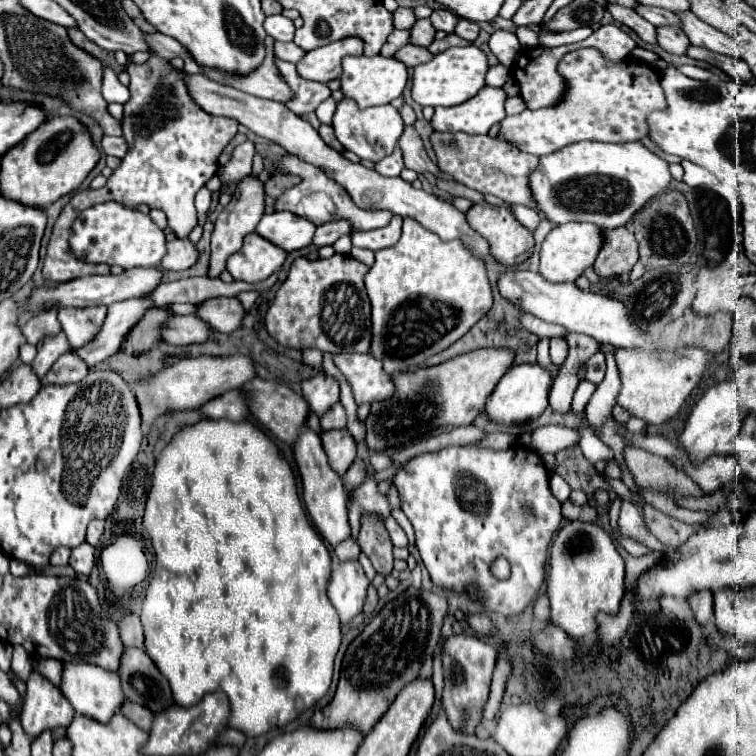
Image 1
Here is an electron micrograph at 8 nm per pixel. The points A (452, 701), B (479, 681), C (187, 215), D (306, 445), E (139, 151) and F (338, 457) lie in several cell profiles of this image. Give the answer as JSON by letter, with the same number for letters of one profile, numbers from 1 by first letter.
{"A":1,"B":1,"C":2,"D":3,"E":2,"F":4}

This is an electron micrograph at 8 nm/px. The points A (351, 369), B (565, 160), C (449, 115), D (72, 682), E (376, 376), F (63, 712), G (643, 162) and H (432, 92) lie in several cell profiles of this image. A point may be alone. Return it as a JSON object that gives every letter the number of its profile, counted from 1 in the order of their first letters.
{"A":1,"B":2,"C":3,"D":4,"E":1,"F":5,"G":2,"H":6}

